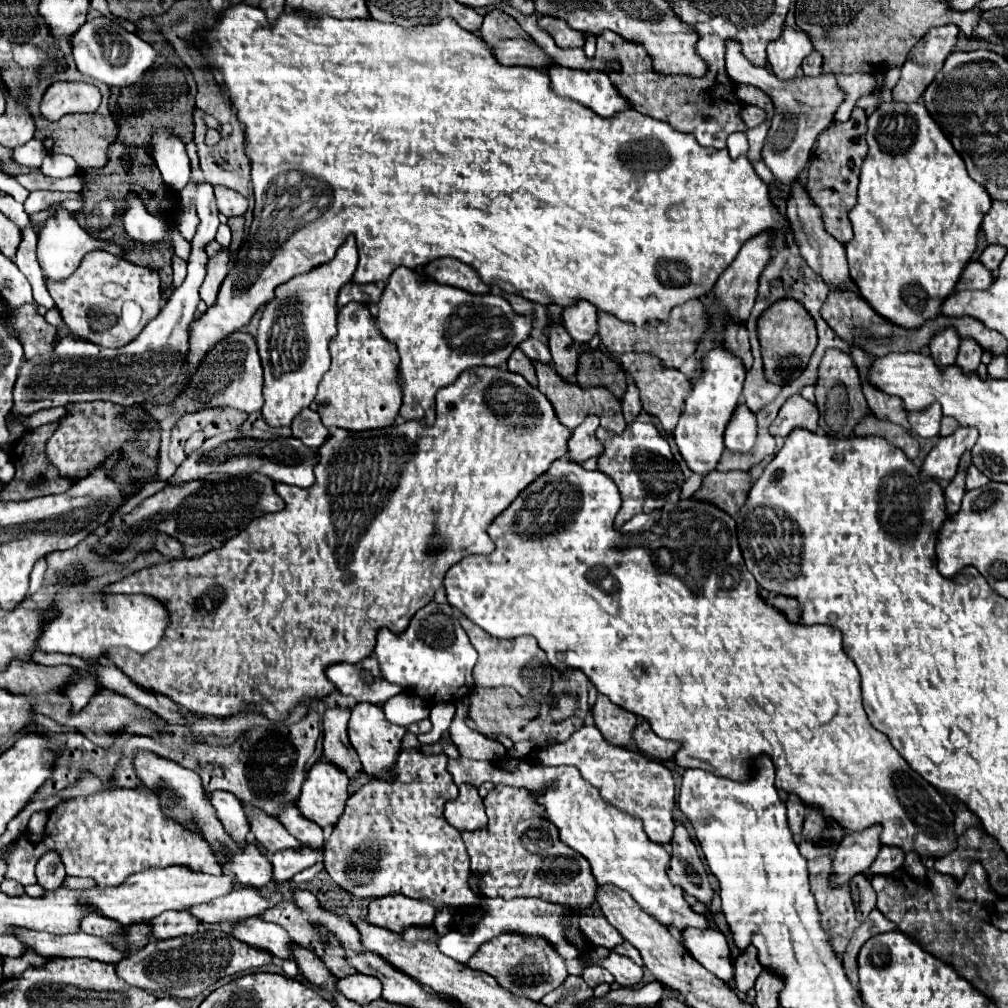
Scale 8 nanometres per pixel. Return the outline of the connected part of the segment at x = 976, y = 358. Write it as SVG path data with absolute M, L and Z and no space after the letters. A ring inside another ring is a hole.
M964 338L960 342L960 350L958 350L958 360L956 364L968 374L968 372L974 372L980 364L980 356L982 356L982 348L978 346L978 342L974 342L972 338Z

